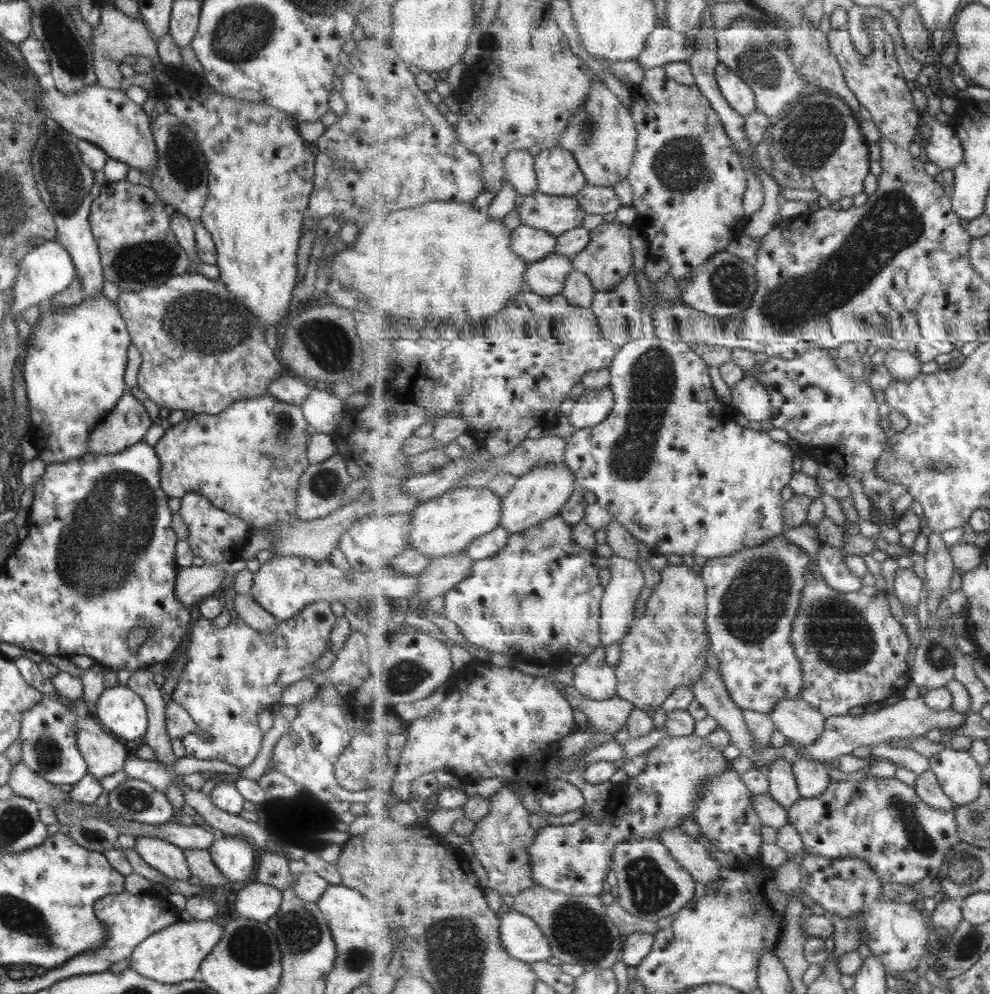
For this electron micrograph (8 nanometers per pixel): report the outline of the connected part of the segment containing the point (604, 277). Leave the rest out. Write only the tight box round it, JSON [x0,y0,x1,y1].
[572,221,634,292]

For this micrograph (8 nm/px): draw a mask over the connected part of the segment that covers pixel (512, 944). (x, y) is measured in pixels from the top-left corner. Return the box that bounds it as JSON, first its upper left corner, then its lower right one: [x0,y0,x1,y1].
[500,909,551,963]

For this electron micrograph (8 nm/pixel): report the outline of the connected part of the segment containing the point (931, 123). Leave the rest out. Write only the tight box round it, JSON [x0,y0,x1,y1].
[922,113,965,170]

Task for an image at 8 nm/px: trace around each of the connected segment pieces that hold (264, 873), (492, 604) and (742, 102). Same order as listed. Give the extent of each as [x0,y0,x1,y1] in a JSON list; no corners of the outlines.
[[255,851,294,892],[443,515,606,667],[716,62,757,114]]

